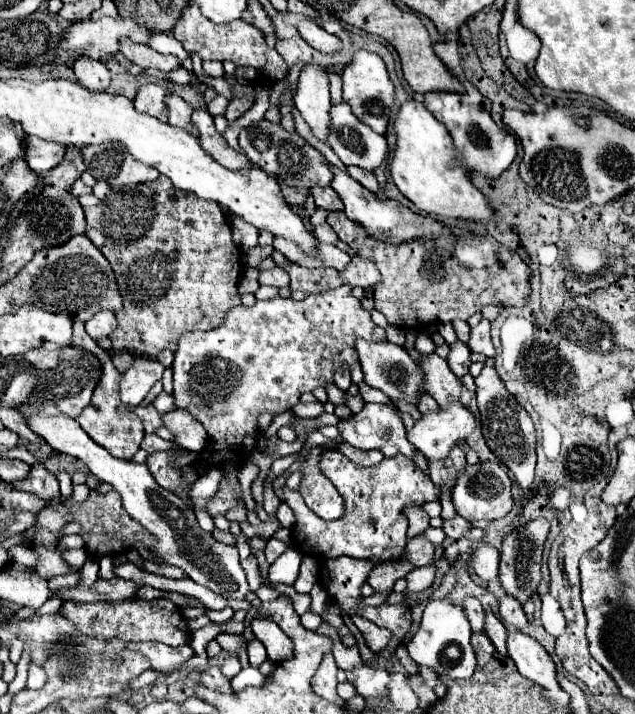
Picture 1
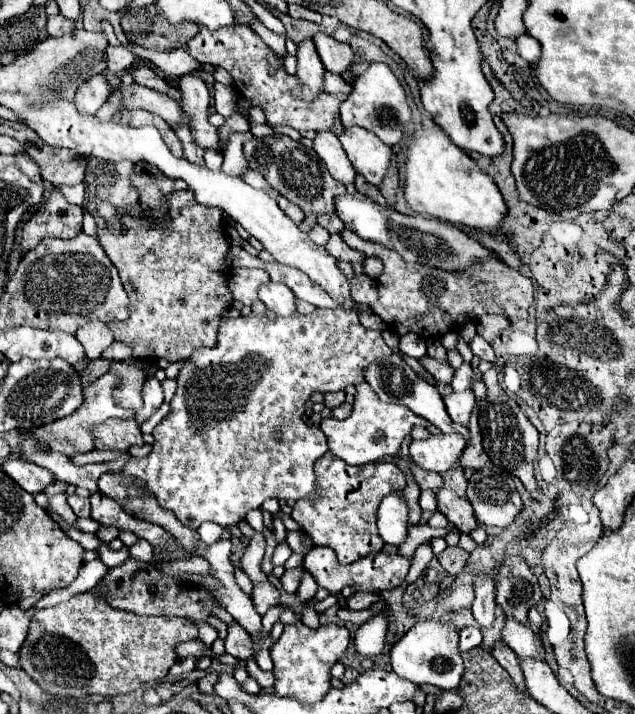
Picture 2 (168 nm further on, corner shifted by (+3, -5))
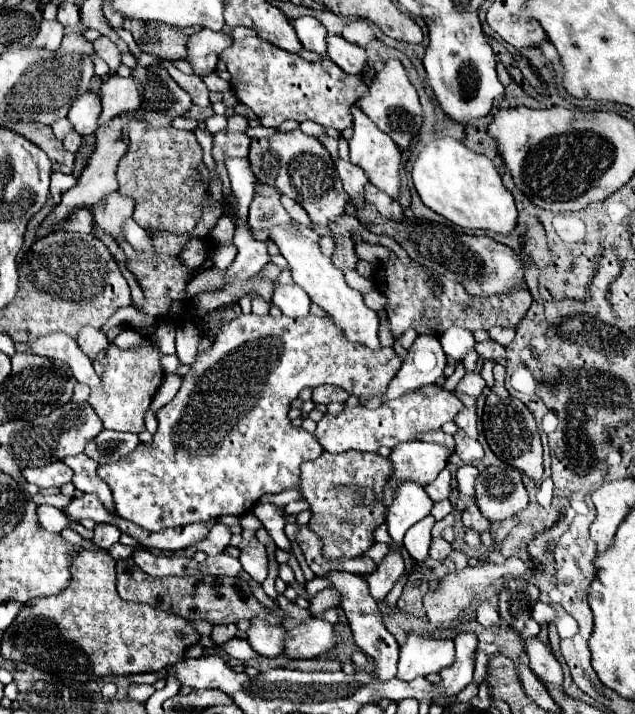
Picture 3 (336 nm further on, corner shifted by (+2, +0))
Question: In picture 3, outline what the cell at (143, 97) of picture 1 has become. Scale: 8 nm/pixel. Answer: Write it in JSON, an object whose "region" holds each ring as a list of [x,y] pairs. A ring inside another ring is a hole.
{"region":[[[129,121],[129,151],[119,163],[119,193],[135,201],[133,221],[147,233],[167,231],[173,235],[189,235],[201,219],[207,183],[201,179],[199,165],[203,149],[193,131],[163,127],[153,129],[145,121]]]}

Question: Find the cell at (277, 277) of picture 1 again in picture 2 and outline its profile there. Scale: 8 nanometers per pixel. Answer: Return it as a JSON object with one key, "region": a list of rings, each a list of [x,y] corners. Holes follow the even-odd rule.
{"region":[[[280,282],[262,284],[258,290],[258,296],[278,316],[292,316],[296,312],[296,296],[286,284],[280,284]]]}

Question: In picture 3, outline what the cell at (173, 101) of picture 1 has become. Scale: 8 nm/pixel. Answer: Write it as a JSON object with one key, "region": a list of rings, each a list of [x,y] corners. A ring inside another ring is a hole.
{"region":[[[107,77],[101,83],[101,103],[103,103],[103,113],[99,115],[99,123],[109,123],[123,111],[135,111],[141,105],[141,95],[137,89],[137,83],[131,77]]]}

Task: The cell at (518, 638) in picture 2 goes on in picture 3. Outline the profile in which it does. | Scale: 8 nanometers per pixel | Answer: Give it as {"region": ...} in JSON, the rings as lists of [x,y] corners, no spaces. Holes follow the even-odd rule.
{"region":[[[539,639],[527,643],[527,655],[529,655],[529,667],[539,677],[539,681],[551,685],[563,683],[563,671],[559,661],[553,657],[551,651],[547,651],[547,647]]]}

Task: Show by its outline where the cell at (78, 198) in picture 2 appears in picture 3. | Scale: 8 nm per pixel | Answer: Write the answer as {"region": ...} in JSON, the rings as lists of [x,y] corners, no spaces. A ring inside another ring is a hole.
{"region":[[[57,171],[51,175],[51,195],[53,195],[53,201],[55,201],[55,205],[59,203],[59,199],[61,199],[63,191],[71,189],[75,183],[77,183],[77,179],[75,179],[73,175],[57,173]]]}

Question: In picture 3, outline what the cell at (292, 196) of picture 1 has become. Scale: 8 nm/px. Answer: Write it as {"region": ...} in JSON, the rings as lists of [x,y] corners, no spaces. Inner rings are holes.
{"region":[[[281,195],[281,203],[283,203],[283,207],[287,209],[287,213],[293,217],[293,221],[295,223],[303,223],[303,225],[311,225],[311,219],[309,219],[309,215],[307,215],[307,211],[297,203],[297,201],[293,201],[293,199],[289,199],[287,195]]]}

